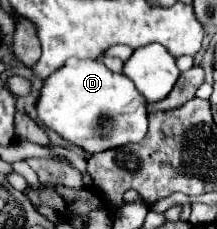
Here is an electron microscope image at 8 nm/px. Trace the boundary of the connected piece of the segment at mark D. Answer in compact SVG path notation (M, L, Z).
M69 58L63 68L45 80L37 112L45 126L61 134L67 142L95 154L131 142L141 142L147 134L145 106L147 100L127 76L111 72L99 60Z

